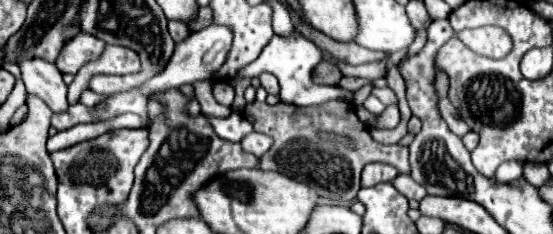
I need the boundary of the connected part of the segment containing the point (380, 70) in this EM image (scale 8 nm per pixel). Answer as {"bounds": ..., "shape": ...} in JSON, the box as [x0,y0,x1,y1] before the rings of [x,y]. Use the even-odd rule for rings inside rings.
{"bounds":[336,60,386,80],"shape":[[[376,60],[376,62],[364,64],[364,66],[348,66],[342,62],[336,62],[336,64],[344,76],[358,76],[358,78],[368,78],[368,80],[386,76],[386,60]]]}

